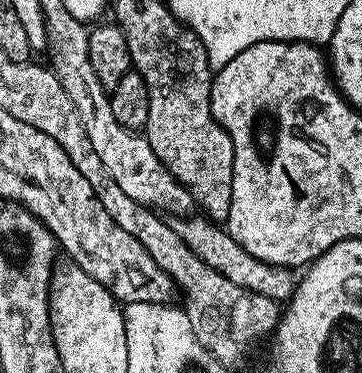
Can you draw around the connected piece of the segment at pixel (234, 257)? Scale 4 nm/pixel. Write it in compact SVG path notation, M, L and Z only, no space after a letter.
M209 218L190 219L175 219L172 226L178 237L186 243L188 250L192 250L196 258L200 258L200 262L212 266L212 270L216 270L218 274L224 274L228 282L236 282L236 286L244 286L244 290L252 294L264 294L264 298L279 302L289 301L293 296L296 289L296 276L291 269L260 262L260 258L252 258L252 254L248 254L244 246L240 246L240 242L236 242L236 238L232 238L225 227L219 226Z

